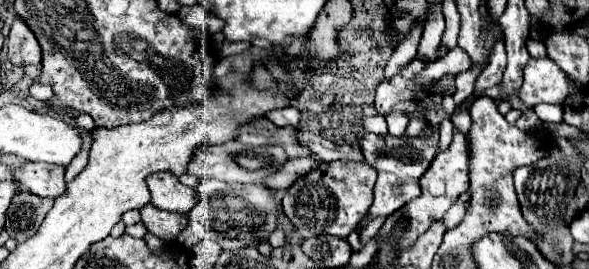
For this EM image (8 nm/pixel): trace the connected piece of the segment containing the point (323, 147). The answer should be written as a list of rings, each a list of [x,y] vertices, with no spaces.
[[[298,133],[296,137],[300,139],[302,145],[306,145],[312,153],[316,153],[318,157],[322,157],[326,163],[330,161],[338,161],[338,159],[354,159],[354,161],[362,161],[362,153],[360,147],[352,147],[352,145],[334,145],[332,141],[320,137],[320,135],[312,135],[312,133]]]

